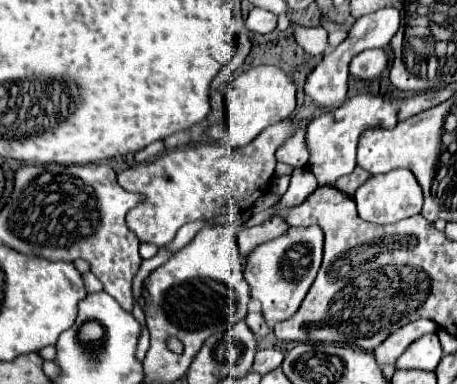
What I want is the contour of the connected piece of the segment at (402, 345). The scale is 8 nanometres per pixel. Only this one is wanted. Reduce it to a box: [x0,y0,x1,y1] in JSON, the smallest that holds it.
[374,319,436,367]

